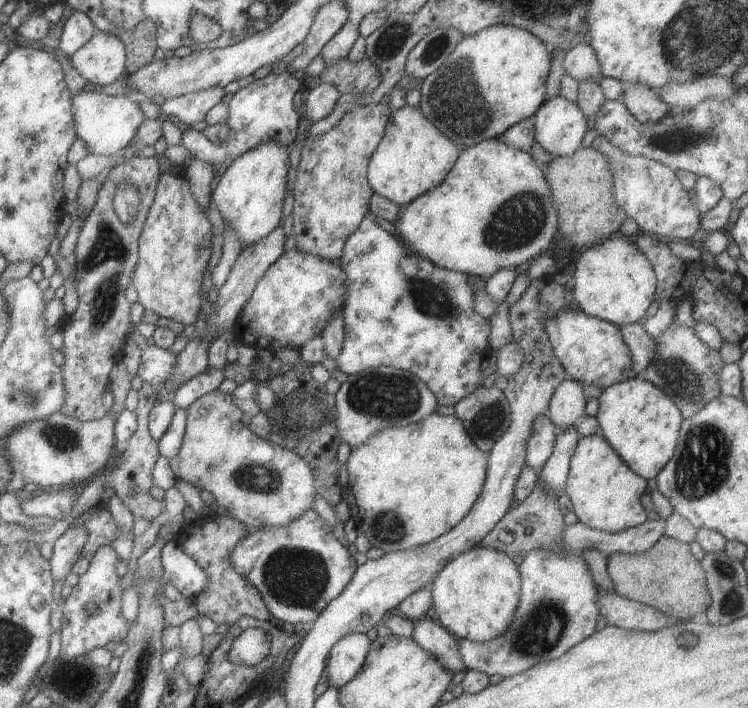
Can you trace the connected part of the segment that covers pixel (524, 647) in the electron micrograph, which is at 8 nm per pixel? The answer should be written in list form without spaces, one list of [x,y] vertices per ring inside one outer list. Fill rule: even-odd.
[[[531,550],[519,564],[521,596],[507,630],[489,642],[457,639],[461,662],[466,670],[510,677],[540,662],[565,654],[574,644],[595,632],[599,619],[597,587],[591,580],[581,553],[557,550]]]

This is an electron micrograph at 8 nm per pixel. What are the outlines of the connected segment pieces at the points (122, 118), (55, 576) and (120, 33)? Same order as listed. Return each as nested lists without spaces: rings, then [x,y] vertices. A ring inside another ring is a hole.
[[[96,88],[92,91],[82,89],[72,95],[75,136],[85,142],[92,155],[111,156],[117,151],[125,151],[144,119],[138,104],[129,101],[125,95],[107,96]]]
[[[83,526],[67,528],[46,548],[53,582],[64,582],[71,572],[71,565],[80,556],[81,548],[87,540],[87,530]]]
[[[141,20],[133,26],[133,30],[115,30],[115,36],[125,46],[125,73],[133,74],[133,71],[154,61],[157,42],[153,22]]]

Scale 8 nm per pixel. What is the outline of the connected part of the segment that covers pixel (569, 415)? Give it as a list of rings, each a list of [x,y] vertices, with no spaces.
[[[566,378],[555,388],[549,401],[547,416],[558,432],[575,426],[584,415],[586,398],[581,393],[581,386],[579,382]]]

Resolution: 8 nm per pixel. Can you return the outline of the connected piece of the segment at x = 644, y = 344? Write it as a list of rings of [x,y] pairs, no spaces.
[[[642,322],[625,324],[625,326],[618,326],[618,328],[623,342],[629,350],[630,366],[635,374],[640,375],[647,368],[653,354],[655,354],[656,338],[651,338],[645,332]]]

